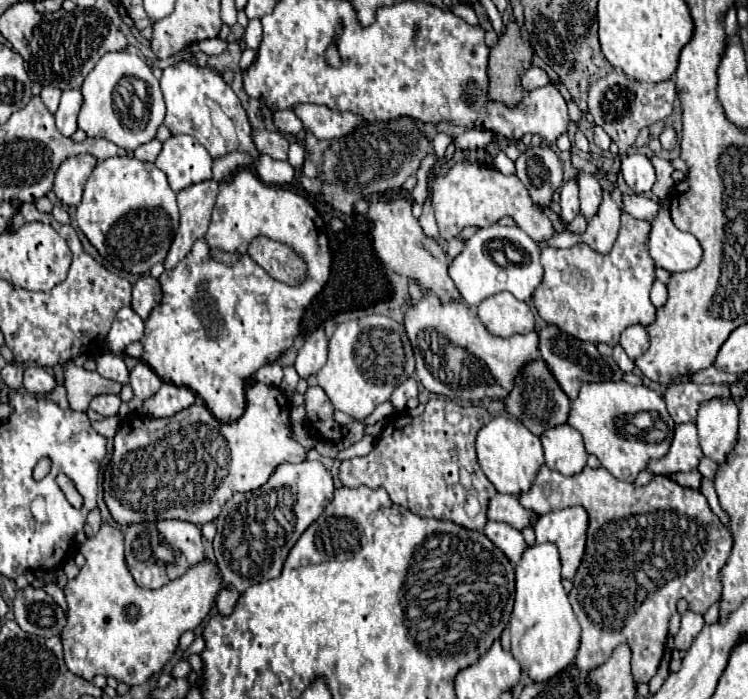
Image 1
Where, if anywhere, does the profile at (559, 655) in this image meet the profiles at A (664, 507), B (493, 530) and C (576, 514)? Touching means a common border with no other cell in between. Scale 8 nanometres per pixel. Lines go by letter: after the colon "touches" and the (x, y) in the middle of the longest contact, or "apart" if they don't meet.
A: touches (578, 624)
B: touches (521, 556)
C: touches (558, 555)

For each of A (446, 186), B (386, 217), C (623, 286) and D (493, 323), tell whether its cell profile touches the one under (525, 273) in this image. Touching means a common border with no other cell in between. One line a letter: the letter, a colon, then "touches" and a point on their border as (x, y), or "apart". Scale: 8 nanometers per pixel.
A: touches (527, 234)
B: touches (452, 281)
C: touches (542, 275)
D: touches (501, 292)

